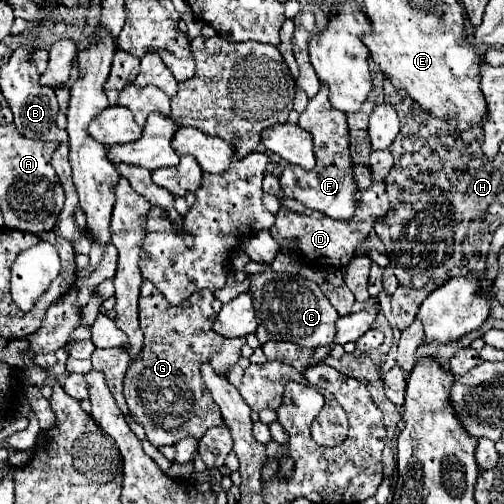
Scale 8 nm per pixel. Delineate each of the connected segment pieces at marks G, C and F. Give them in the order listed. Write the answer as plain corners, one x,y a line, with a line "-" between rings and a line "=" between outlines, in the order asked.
142,283
140,289
140,329
144,333
144,347
138,355
138,359
130,365
124,377
124,397
130,407
130,415
136,423
140,423
146,431
146,439
154,447
164,445
176,445
184,437
200,437
210,427
222,423
218,407
214,407
214,399
210,399
210,391
206,391
206,385
200,375
200,365
210,363
214,369
224,371
230,365
234,365
240,359
240,349
246,343
246,339
226,339
220,335
214,335
212,323
216,319
216,313
212,309
214,295
212,291
198,291
198,295
192,295
186,299
186,303
180,303
178,307
166,303
162,299
162,293
154,287
154,283
=
258,271
248,273
250,279
250,293
254,299
258,329
256,339
260,343
266,341
290,341
302,347
322,347
334,341
334,323
338,319
336,309
330,305
322,289
314,283
304,279
298,273
278,273
278,271
=
326,83
320,85
320,91
310,99
306,111
300,115
298,123
304,131
312,133
314,137
314,155
316,155
316,167
310,171
304,171
300,166
285,166
279,181
286,197
294,198
304,207
313,209
334,217
334,219
352,219
354,205
356,205
356,183
350,175
350,137
348,137
348,123
346,115
342,111
334,109
328,101
328,87

